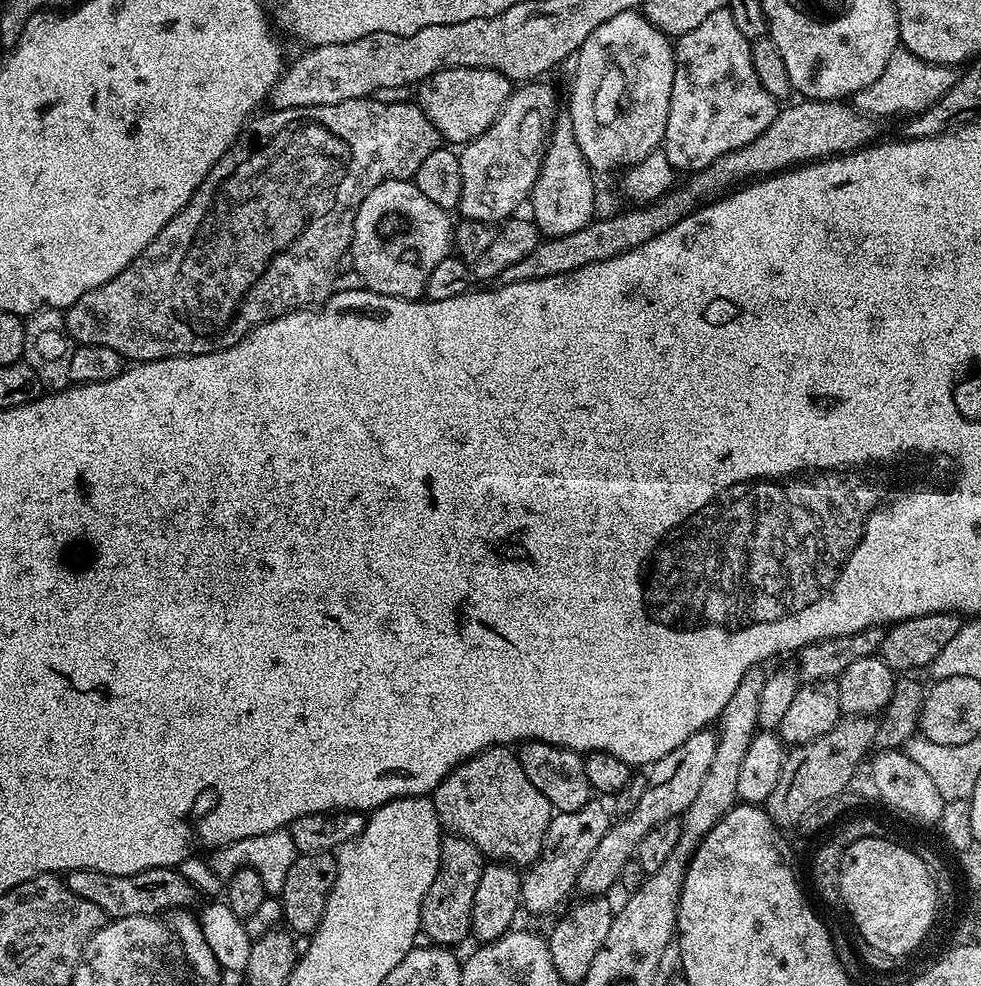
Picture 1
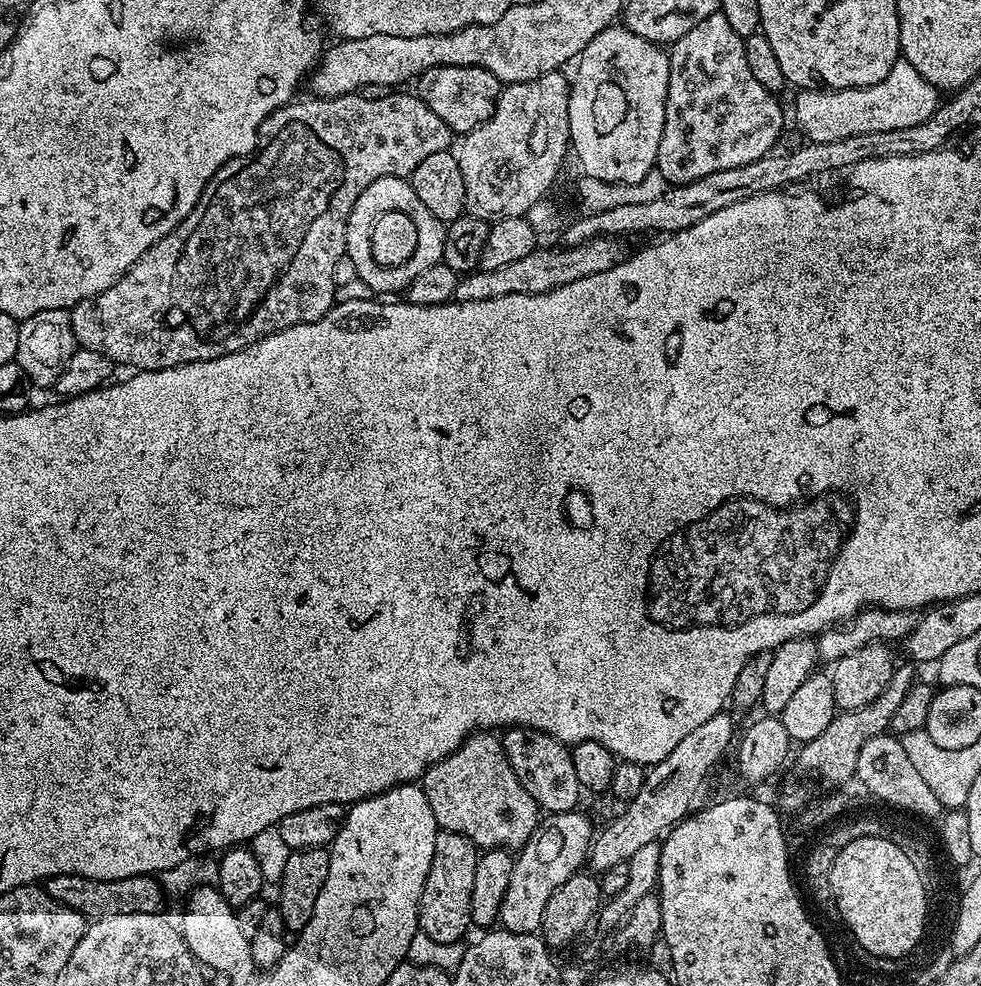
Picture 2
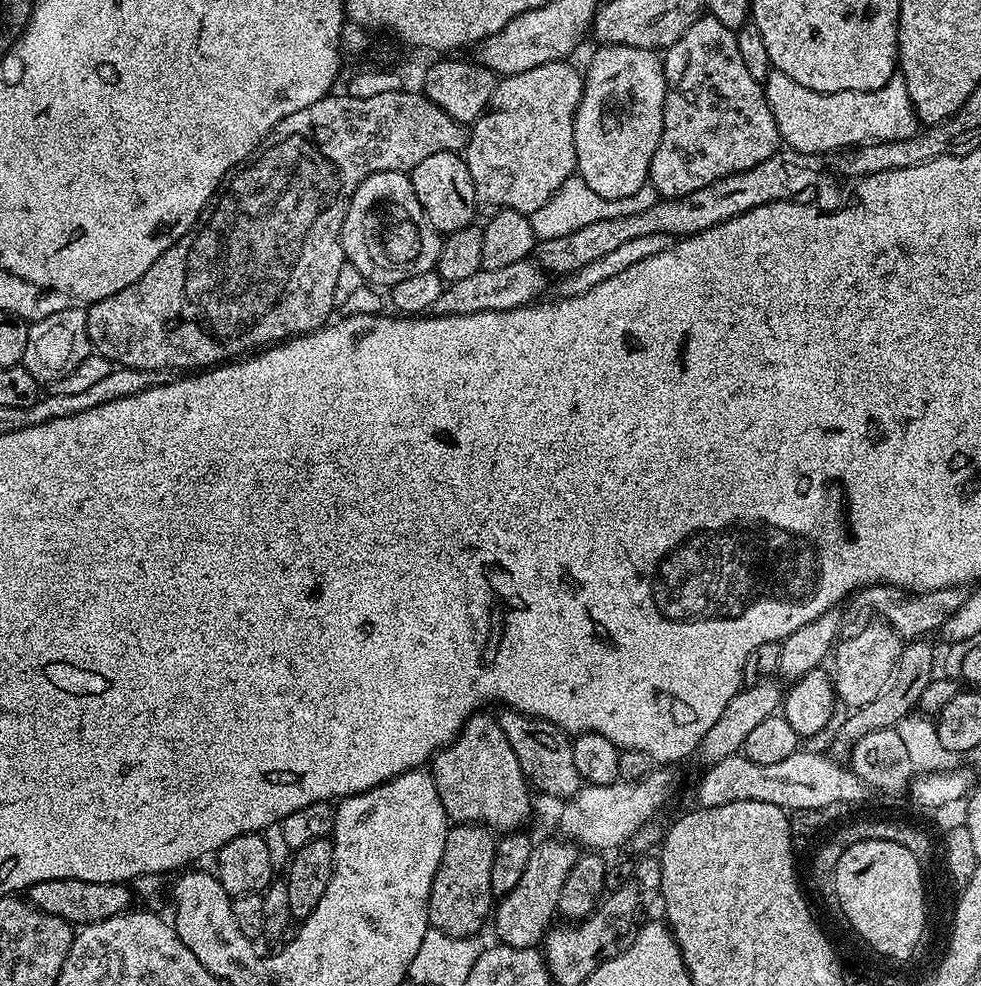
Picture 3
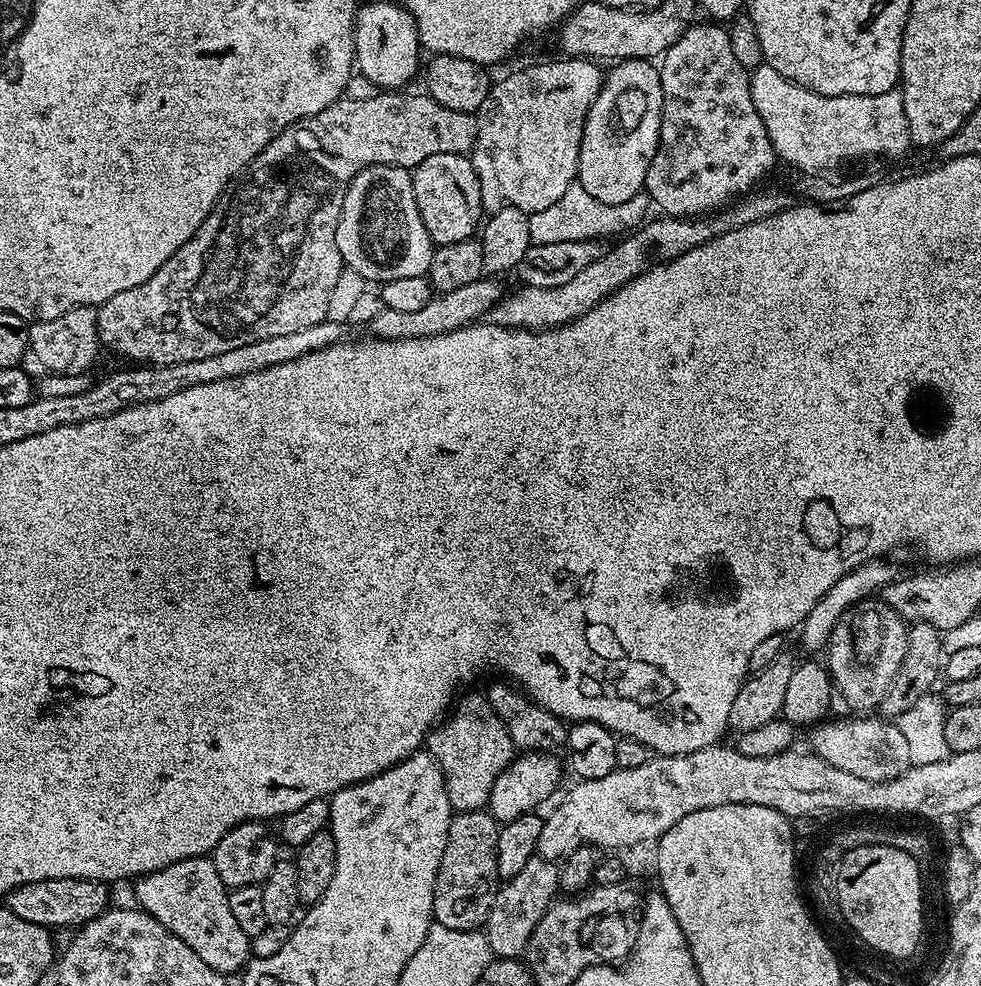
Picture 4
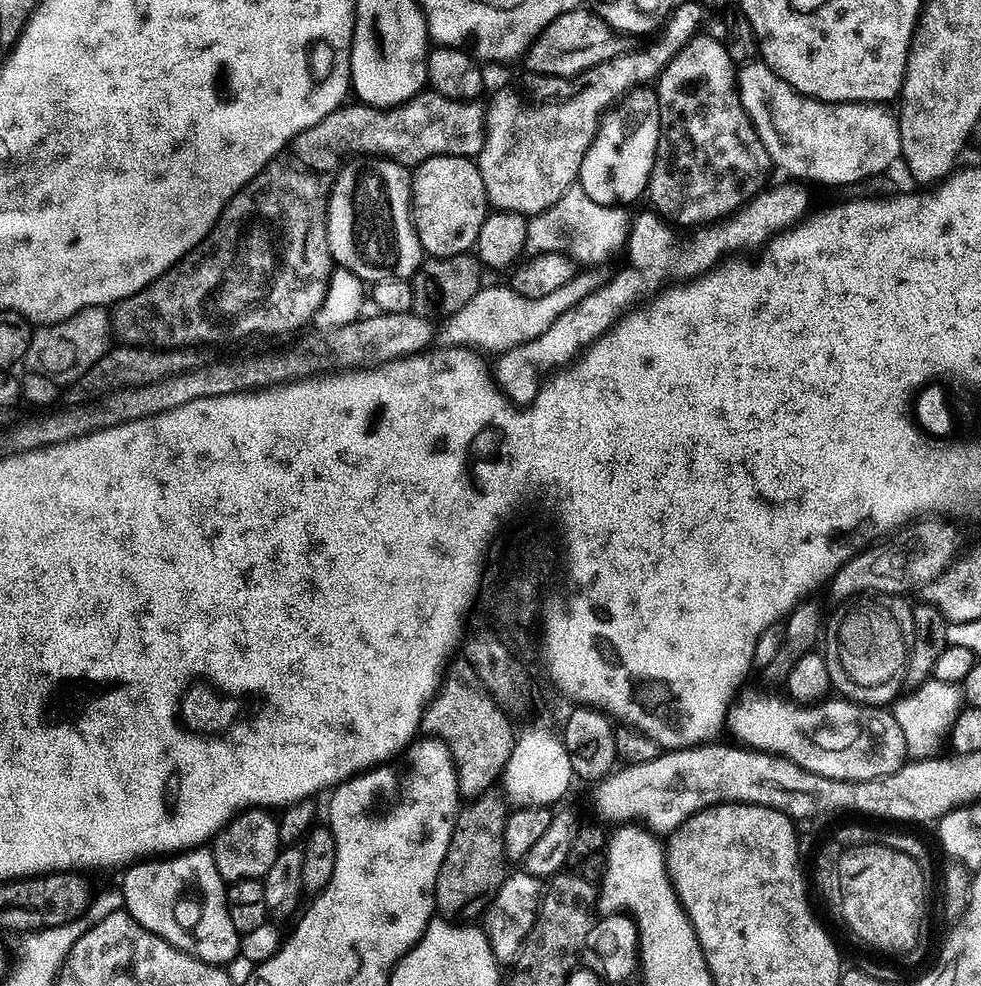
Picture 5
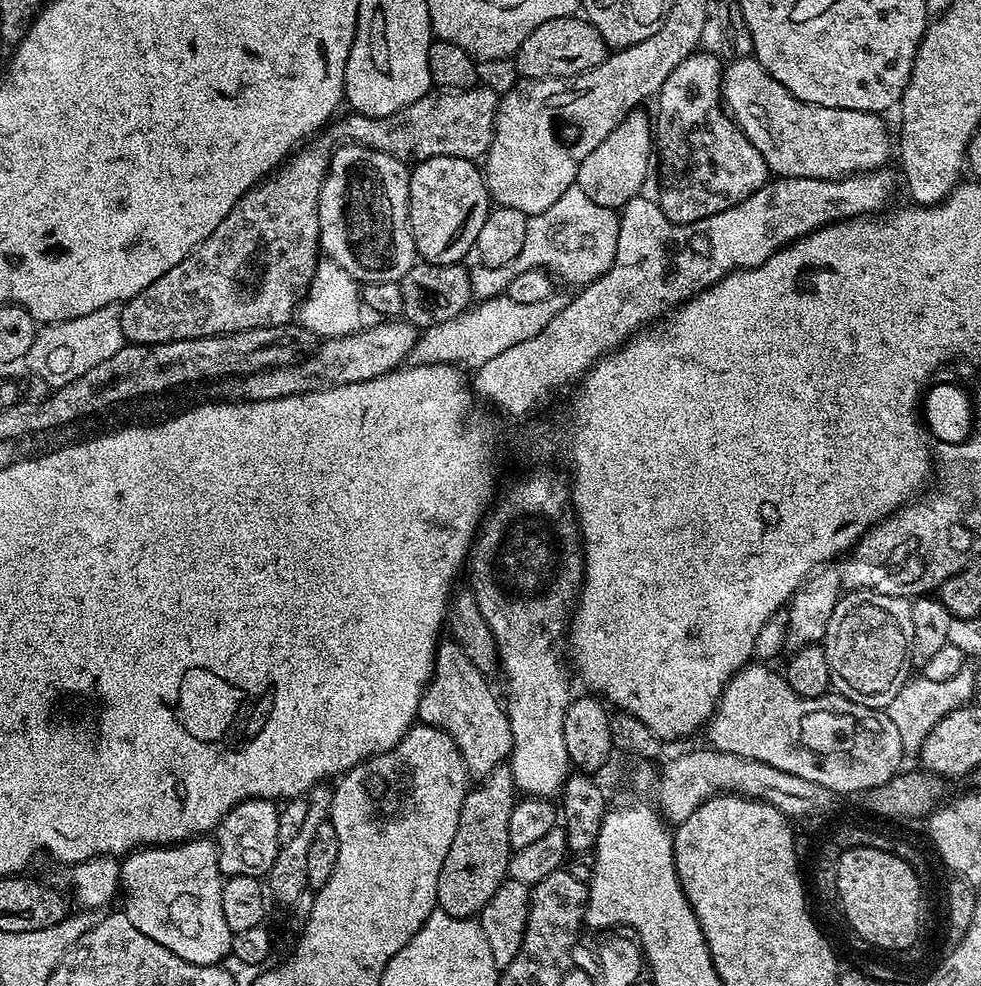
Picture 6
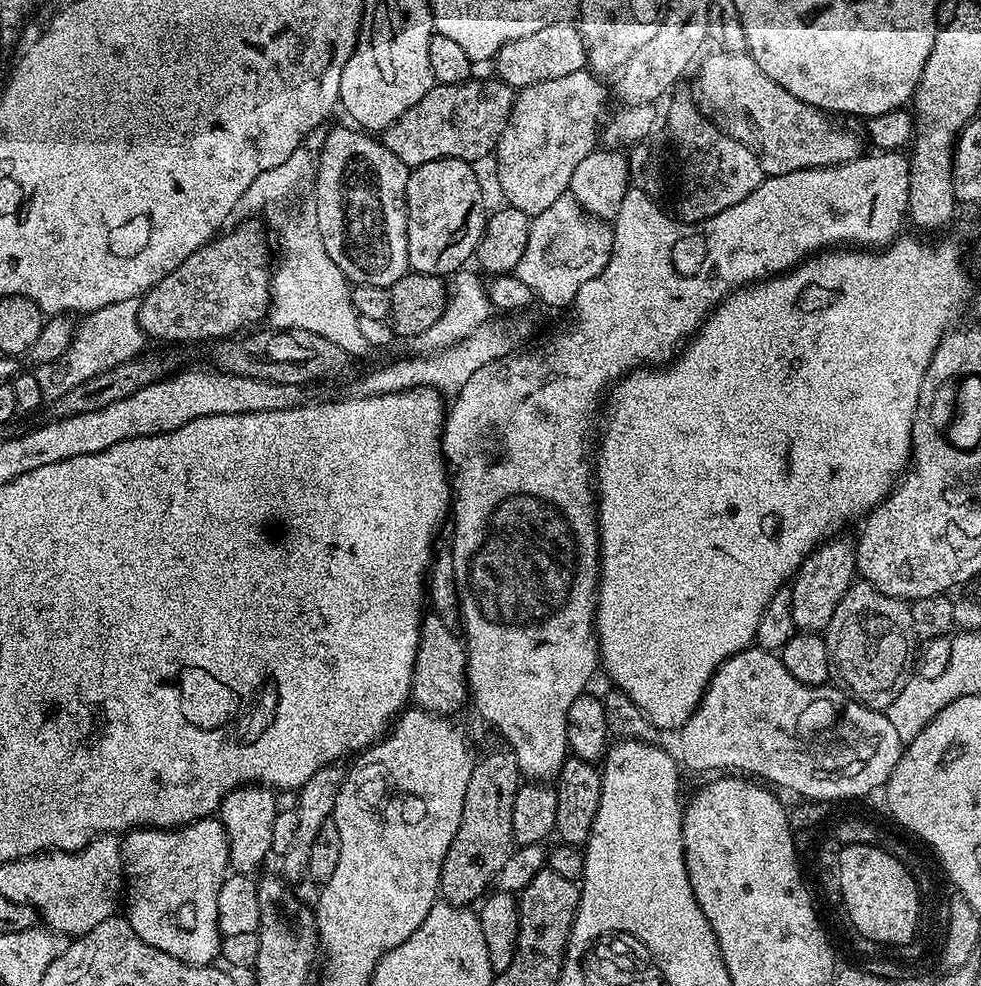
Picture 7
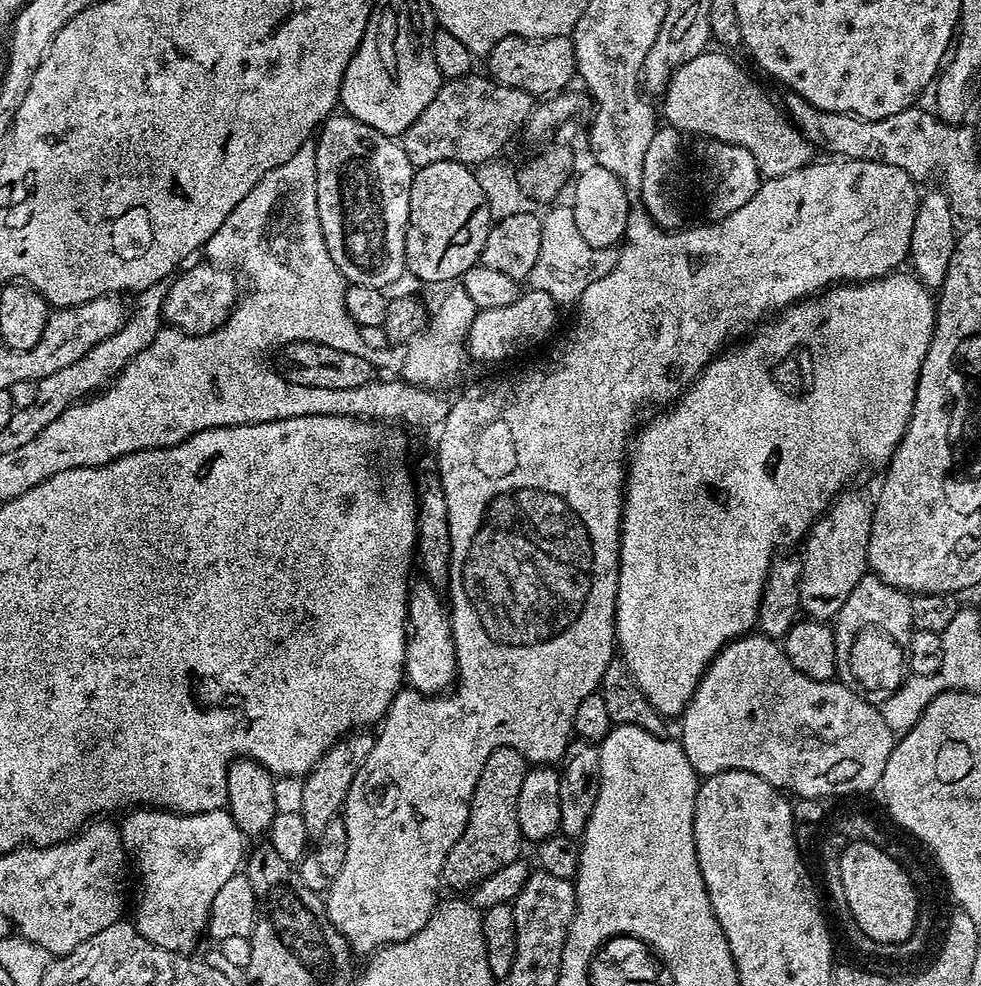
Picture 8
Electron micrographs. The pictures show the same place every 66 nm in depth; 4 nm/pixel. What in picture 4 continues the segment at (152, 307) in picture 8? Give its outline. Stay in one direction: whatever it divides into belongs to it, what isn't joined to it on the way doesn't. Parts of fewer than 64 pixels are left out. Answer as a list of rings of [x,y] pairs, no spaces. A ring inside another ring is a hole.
[[[71,308],[58,318],[37,320],[29,327],[28,345],[22,367],[33,378],[82,374],[91,369],[90,366],[99,352],[102,352],[102,345],[98,334],[96,308]]]

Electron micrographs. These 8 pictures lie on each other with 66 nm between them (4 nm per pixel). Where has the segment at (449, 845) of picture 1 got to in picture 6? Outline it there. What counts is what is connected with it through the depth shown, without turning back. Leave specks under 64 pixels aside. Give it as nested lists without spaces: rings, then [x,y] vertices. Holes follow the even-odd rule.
[[[501,766],[472,786],[476,788],[469,787],[465,791],[462,810],[458,814],[458,830],[454,830],[454,838],[450,838],[450,850],[446,850],[442,870],[438,870],[436,902],[439,911],[463,920],[475,917],[484,909],[486,902],[490,902],[498,886],[504,883],[508,874],[508,858],[514,851],[510,846],[510,814],[518,799],[516,784],[518,780],[513,769],[511,772],[508,766]]]

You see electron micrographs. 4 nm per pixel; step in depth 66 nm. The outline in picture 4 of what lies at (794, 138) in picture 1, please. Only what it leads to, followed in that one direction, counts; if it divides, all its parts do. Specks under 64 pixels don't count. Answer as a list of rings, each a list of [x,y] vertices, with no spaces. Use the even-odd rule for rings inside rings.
[[[481,278],[470,282],[467,286],[458,286],[458,290],[441,292],[433,295],[422,310],[413,310],[402,314],[399,310],[386,307],[379,309],[380,313],[369,322],[368,328],[377,340],[409,340],[410,338],[426,338],[434,334],[444,334],[450,330],[464,328],[467,324],[479,321],[504,299],[506,289],[496,278]],[[484,315],[484,316],[482,316]]]

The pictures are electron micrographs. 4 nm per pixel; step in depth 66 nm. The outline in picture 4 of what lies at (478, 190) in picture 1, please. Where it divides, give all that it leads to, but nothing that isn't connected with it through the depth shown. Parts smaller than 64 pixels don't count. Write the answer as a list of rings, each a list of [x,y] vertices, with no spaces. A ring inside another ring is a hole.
[[[588,58],[559,59],[532,64],[521,72],[502,77],[497,84],[495,81],[478,109],[478,138],[470,159],[478,174],[485,213],[491,214],[503,208],[517,208],[529,214],[546,210],[546,206],[558,202],[577,179],[584,123],[590,106],[600,93],[602,68]]]

